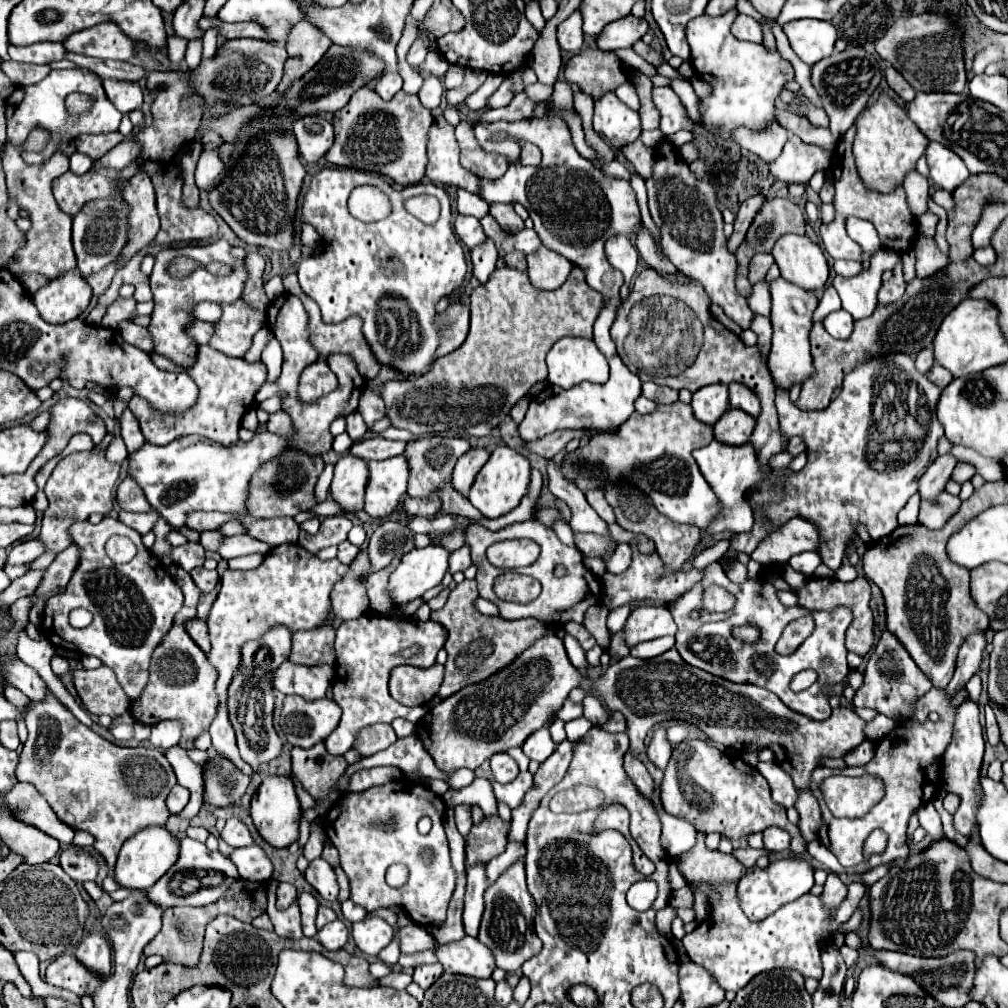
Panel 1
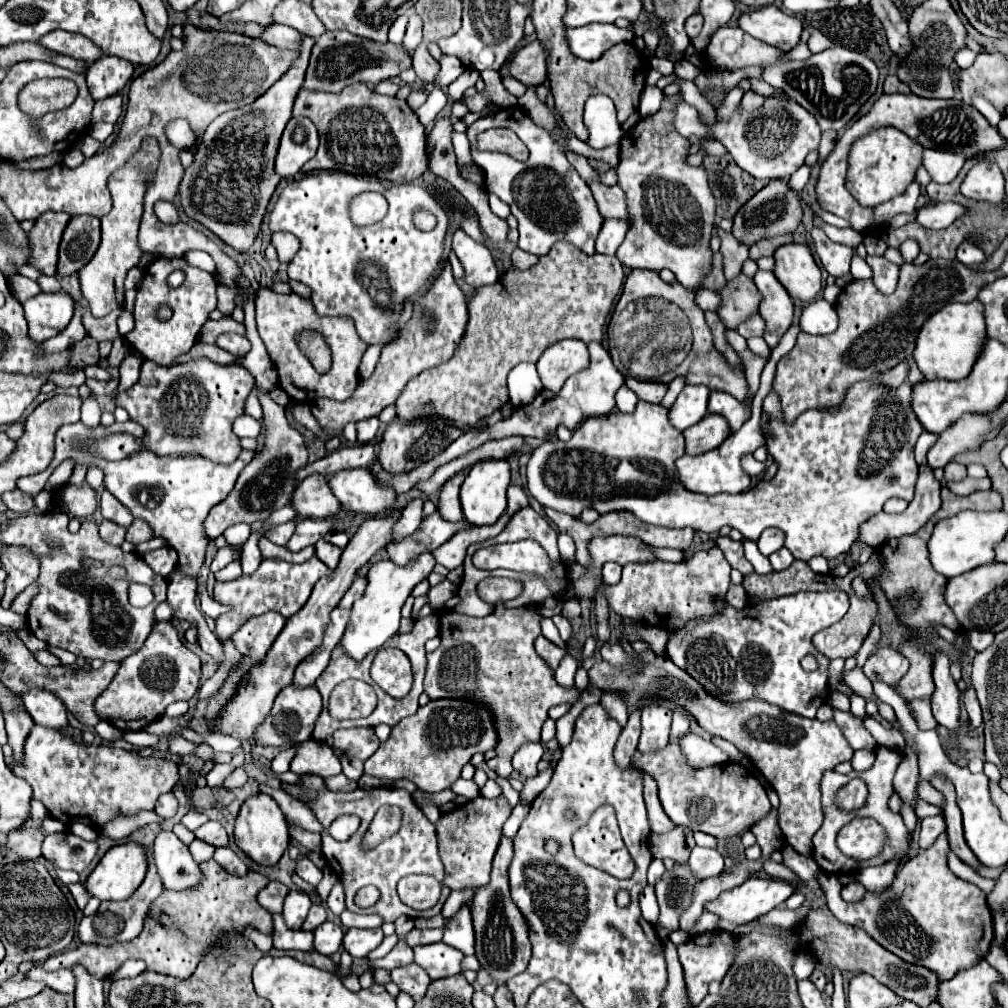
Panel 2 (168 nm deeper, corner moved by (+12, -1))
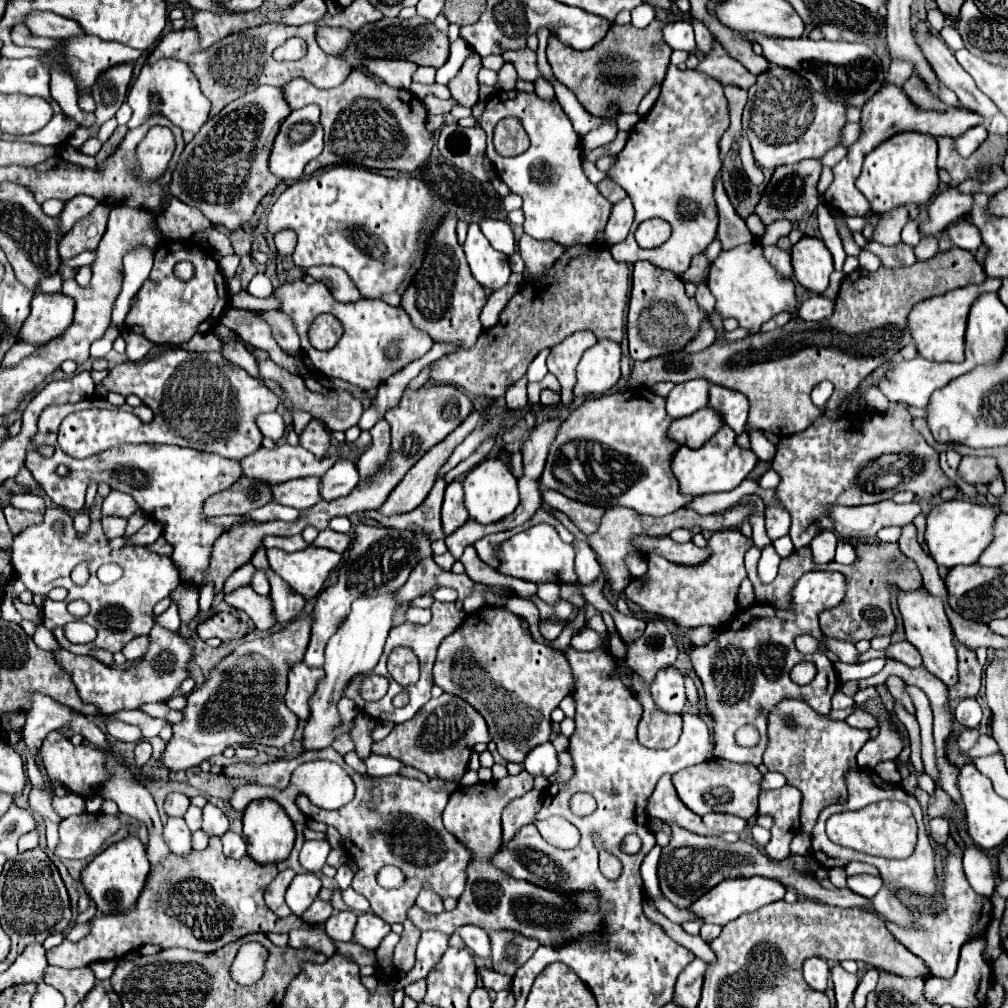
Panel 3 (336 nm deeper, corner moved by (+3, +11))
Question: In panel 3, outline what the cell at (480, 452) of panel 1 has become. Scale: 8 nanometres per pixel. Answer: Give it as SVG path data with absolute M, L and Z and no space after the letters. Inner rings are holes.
M455 480L447 486L443 508L441 508L441 524L443 524L445 536L455 532L459 526L463 526L467 522L467 518L469 516L463 506L463 486L461 486L461 482Z

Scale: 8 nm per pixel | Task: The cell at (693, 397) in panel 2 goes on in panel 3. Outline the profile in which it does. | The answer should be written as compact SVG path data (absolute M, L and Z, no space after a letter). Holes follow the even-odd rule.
M689 380L689 382L677 384L665 398L667 414L671 418L683 418L683 416L689 416L689 414L705 408L709 386L711 384L707 380Z

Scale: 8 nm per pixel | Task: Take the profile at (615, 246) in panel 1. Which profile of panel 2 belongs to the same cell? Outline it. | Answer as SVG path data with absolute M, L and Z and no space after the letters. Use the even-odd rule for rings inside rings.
M604 220L602 230L596 238L596 252L614 256L626 236L626 230L628 230L628 224L622 220Z

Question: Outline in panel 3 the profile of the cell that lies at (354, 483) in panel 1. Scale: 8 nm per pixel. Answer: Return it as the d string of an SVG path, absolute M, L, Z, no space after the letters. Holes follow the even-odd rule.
M297 478L291 482L283 482L273 486L273 500L283 506L291 506L297 510L305 510L315 506L319 496L319 478Z

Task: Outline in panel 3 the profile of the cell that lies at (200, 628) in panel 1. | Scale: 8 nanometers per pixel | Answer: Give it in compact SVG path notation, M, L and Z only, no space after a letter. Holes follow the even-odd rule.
M221 612L221 614L215 614L215 616L207 618L205 622L201 622L197 628L197 634L201 640L213 638L213 636L219 640L237 640L237 638L243 638L249 630L251 630L249 624L241 622L233 614Z

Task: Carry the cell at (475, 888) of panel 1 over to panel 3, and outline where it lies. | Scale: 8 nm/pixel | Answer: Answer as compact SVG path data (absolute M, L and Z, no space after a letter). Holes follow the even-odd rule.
M463 926L459 928L459 936L463 938L465 946L479 958L487 960L491 956L491 942L485 930L477 928L477 926Z

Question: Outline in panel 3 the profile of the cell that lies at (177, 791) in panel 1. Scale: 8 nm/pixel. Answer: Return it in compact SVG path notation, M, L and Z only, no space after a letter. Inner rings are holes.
M173 792L173 794L167 794L167 798L165 798L165 804L163 804L163 810L165 810L165 814L171 818L171 816L185 816L185 812L187 812L187 808L189 808L189 798L185 796L185 794L177 794L177 792Z

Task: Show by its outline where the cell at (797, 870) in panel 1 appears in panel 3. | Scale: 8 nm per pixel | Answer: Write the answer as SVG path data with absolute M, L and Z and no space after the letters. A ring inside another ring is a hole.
M761 876L723 880L721 884L717 884L715 888L711 888L707 894L703 894L697 902L693 902L691 904L691 912L701 922L711 922L711 924L725 926L727 922L739 918L745 912L755 912L755 910L759 910L765 904L781 900L785 896L785 892L787 892L787 888L781 882L769 880L769 878L761 878Z

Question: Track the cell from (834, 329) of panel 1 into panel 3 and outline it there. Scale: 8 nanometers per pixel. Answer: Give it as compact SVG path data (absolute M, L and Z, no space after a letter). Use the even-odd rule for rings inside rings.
M811 296L799 306L797 316L803 320L823 320L823 318L831 316L831 312L833 312L831 300L823 298L823 296Z

